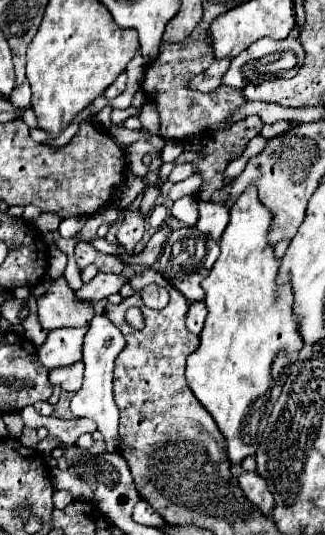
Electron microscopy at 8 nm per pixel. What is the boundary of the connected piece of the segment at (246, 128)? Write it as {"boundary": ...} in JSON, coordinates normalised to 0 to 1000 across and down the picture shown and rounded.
{"boundary":[[[769,215],[720,234],[708,234],[702,241],[677,241],[677,245],[658,245],[646,252],[646,264],[640,271],[615,282],[615,286],[591,286],[591,282],[566,282],[542,305],[597,305],[597,323],[615,323],[622,331],[622,346],[615,346],[615,361],[609,361],[609,372],[622,376],[652,376],[652,364],[665,357],[677,357],[689,346],[695,346],[695,331],[689,331],[689,316],[702,312],[708,301],[720,301],[726,293],[738,293],[757,279],[757,271],[769,267],[769,260],[782,260],[788,252],[800,252],[812,230],[794,215]]]}

